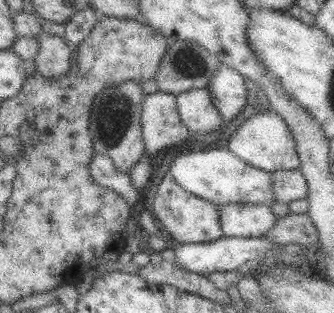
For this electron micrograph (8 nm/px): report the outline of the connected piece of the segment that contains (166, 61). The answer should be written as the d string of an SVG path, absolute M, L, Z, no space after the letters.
M171 41L152 79L156 81L160 92L176 96L190 89L206 88L220 65L221 62L215 54L202 46L196 46L192 41Z

